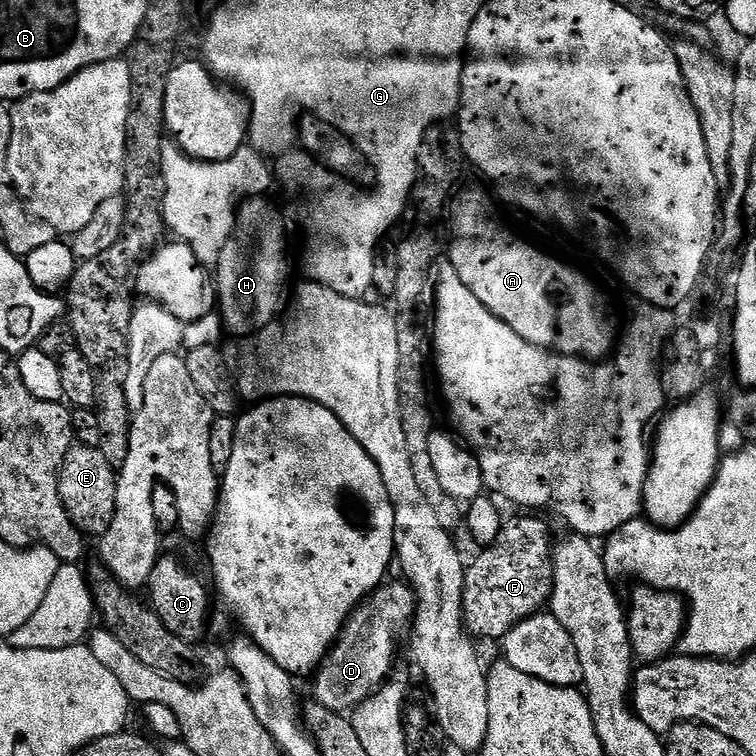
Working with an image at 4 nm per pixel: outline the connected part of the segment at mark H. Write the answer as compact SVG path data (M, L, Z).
M253 198L240 205L234 238L226 242L220 259L214 265L214 287L218 297L218 315L224 323L225 333L233 332L236 338L254 336L269 328L285 311L290 300L288 232L284 229L279 210L268 198Z

